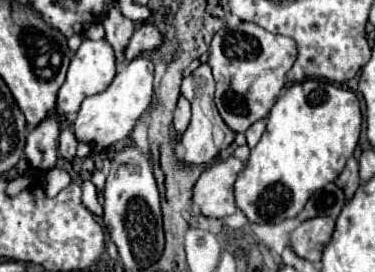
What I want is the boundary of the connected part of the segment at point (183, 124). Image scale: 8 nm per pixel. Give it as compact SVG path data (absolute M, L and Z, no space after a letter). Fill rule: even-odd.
M180 95L176 111L174 111L174 129L178 133L184 133L186 127L188 127L188 123L190 123L190 101Z

